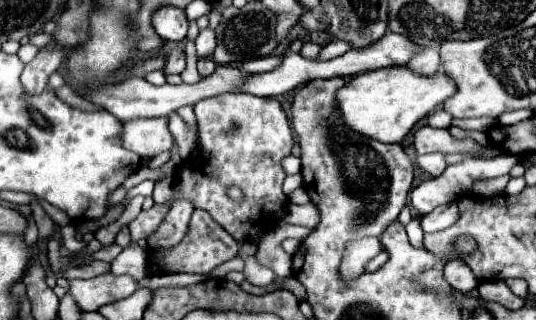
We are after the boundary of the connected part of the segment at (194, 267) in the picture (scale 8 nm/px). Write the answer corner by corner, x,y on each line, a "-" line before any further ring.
195,210
189,222
189,230
185,238
171,250
159,250
151,254
151,266
159,272
189,272
189,274
209,274
215,266
237,256
239,244
225,232
205,210

